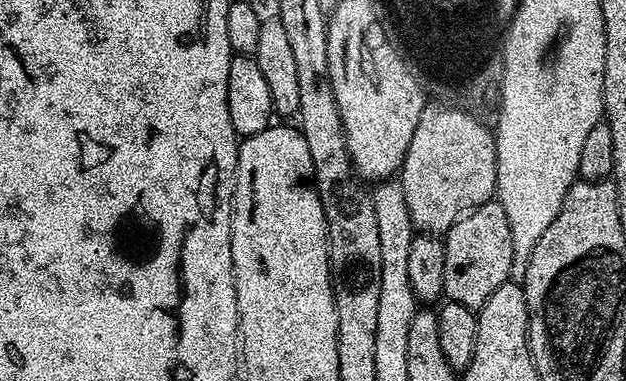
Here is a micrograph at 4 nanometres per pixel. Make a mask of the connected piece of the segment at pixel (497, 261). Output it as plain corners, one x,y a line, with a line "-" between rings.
498,201
481,205
476,211
470,211
461,221
450,227
445,236
445,285
444,296
450,302
460,303
472,309
478,309
501,289
501,285
511,278
513,265
513,237
509,233
509,220
505,218
505,209

